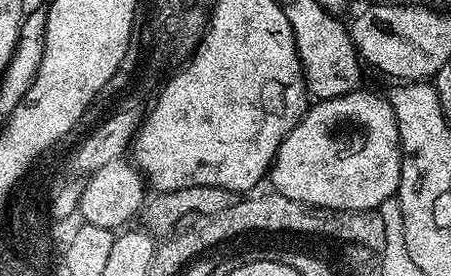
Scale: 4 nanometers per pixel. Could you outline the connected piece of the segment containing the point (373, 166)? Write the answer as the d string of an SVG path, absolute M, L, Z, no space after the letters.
M359 89L333 99L313 102L298 125L282 141L276 159L272 163L271 190L277 195L299 198L308 205L332 204L349 209L374 209L372 203L380 204L382 198L398 191L400 185L401 161L397 121L391 102L383 94Z

